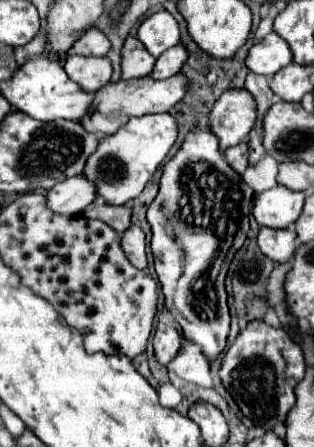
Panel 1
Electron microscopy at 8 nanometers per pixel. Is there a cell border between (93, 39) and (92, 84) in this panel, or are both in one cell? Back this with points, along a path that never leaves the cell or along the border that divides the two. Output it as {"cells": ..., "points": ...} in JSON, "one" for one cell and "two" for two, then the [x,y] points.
{"cells":"two","points":[[68,56],[107,56]]}

